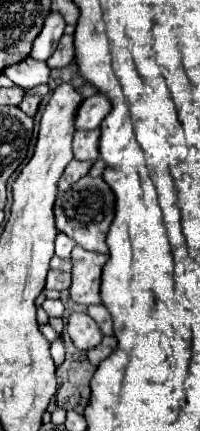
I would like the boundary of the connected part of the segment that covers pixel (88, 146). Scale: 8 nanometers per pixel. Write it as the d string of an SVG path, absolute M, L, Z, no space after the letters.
M100 128L74 132L74 158L96 162L98 160L98 136L100 136Z

